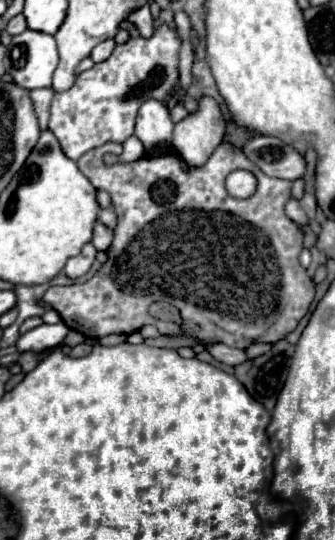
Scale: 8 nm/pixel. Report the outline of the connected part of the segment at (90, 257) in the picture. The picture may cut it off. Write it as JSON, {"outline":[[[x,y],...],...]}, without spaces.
{"outline":[[[88,242],[88,244],[84,244],[84,248],[82,248],[82,252],[80,252],[78,256],[72,256],[72,258],[66,262],[64,274],[70,276],[70,278],[84,276],[84,274],[88,272],[88,268],[92,266],[94,258],[96,258],[96,250],[94,250],[94,246]]]}

